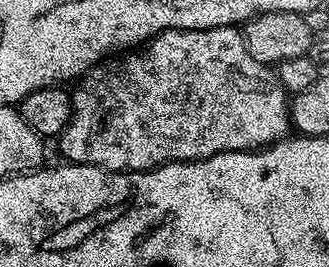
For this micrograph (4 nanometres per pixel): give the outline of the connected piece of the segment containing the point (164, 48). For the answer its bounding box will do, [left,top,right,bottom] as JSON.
[58,26,290,172]

